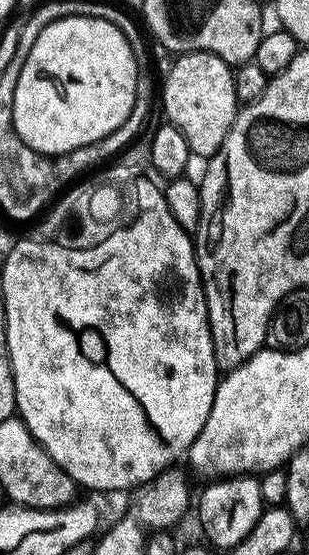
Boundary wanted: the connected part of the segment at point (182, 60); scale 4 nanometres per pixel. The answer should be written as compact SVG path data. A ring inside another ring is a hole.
M183 53L175 56L166 73L166 82L160 85L160 109L166 112L165 120L184 135L195 158L215 157L228 139L228 131L238 116L240 102L236 99L234 69L224 59L211 53Z

